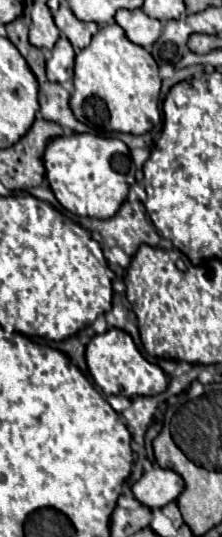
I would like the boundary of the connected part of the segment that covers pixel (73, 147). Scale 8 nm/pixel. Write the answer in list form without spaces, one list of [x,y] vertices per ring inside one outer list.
[[[71,134],[71,136],[53,138],[53,142],[49,142],[45,150],[47,180],[55,198],[65,210],[77,216],[89,216],[89,218],[111,218],[121,208],[129,192],[127,174],[131,170],[131,164],[133,162],[129,156],[129,148],[119,138],[103,138],[95,134]]]

